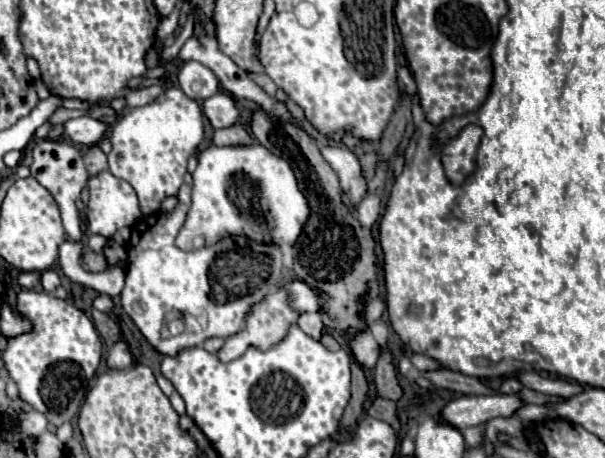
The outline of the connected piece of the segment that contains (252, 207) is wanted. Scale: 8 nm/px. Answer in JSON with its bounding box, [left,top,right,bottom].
[176,145,308,249]

